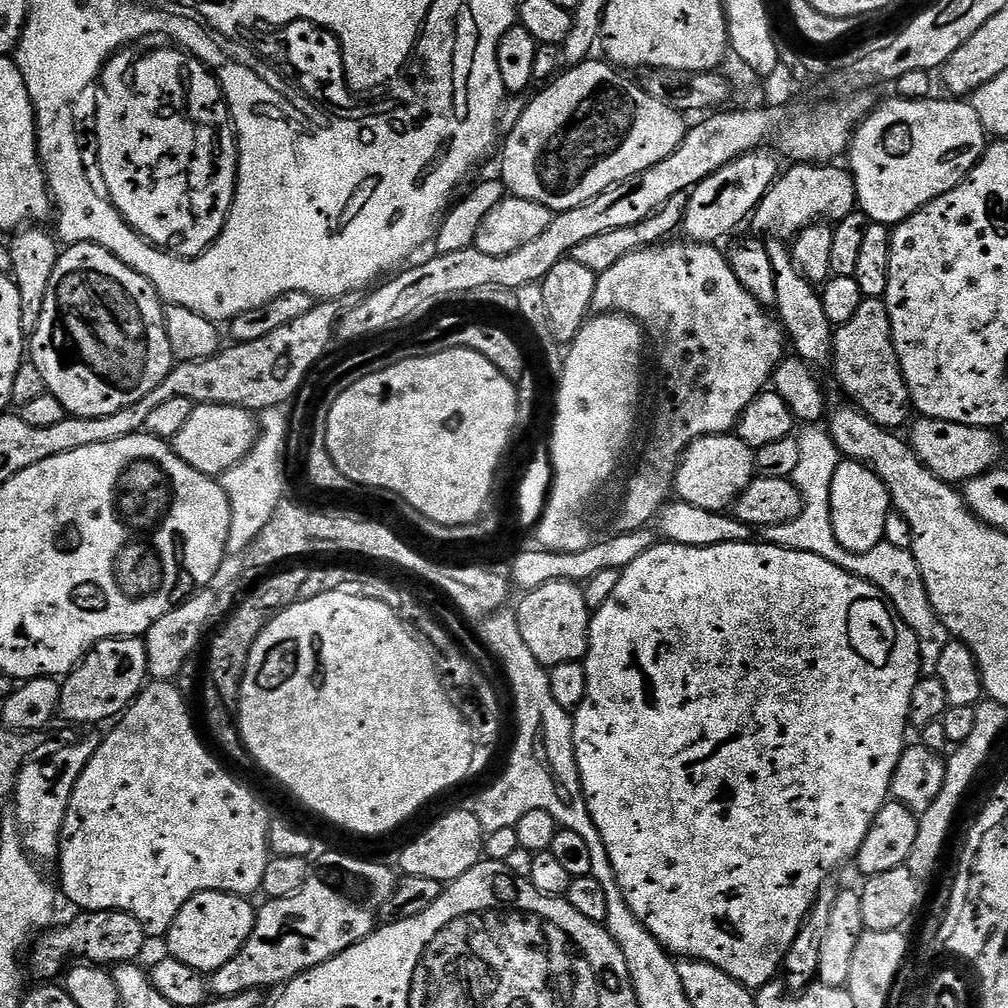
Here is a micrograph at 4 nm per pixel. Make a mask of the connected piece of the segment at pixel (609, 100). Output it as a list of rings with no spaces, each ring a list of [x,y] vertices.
[[[589,58],[582,64],[561,71],[551,83],[541,87],[544,89],[536,97],[531,97],[528,100],[528,105],[522,114],[522,118],[518,118],[518,122],[513,128],[507,129],[505,136],[508,137],[505,140],[503,137],[502,140],[504,153],[500,156],[500,172],[498,172],[498,176],[499,179],[503,180],[505,189],[513,196],[521,196],[530,202],[538,202],[542,206],[546,206],[554,214],[565,212],[574,206],[582,206],[586,202],[593,200],[598,194],[602,194],[606,189],[612,188],[615,184],[620,184],[626,178],[650,170],[650,166],[662,162],[662,158],[670,158],[670,154],[674,154],[674,150],[678,150],[678,146],[684,140],[686,123],[684,124],[685,117],[681,113],[652,97],[648,92],[644,91],[639,83],[631,84],[624,77],[627,75],[621,74],[611,63],[605,62],[603,59],[600,59],[601,61],[596,59]]]

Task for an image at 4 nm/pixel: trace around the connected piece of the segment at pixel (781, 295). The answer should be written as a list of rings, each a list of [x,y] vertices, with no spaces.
[[[769,239],[766,247],[770,254],[770,266],[774,266],[776,275],[774,312],[783,327],[785,337],[790,341],[791,351],[793,348],[796,351],[793,353],[803,360],[805,365],[827,365],[832,359],[834,325],[830,322],[830,318],[826,318],[826,310],[822,310],[822,298],[817,285],[810,284],[806,278],[802,278],[802,274],[798,274],[789,245],[783,239]]]

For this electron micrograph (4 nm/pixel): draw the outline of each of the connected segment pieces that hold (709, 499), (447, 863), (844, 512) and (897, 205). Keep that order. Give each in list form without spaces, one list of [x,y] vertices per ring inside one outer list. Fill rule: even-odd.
[[[735,434],[700,436],[684,451],[676,465],[674,492],[690,506],[702,506],[702,510],[711,512],[724,512],[735,505],[742,490],[746,490],[756,475],[754,450]]]
[[[475,811],[448,812],[436,820],[417,840],[412,840],[400,852],[399,871],[404,876],[434,878],[439,884],[462,878],[466,870],[479,864],[484,856],[484,828],[478,822]]]
[[[841,459],[838,470],[834,470],[834,482],[830,482],[830,510],[834,538],[853,556],[867,557],[876,547],[884,544],[884,527],[893,507],[888,488],[878,478],[875,468],[860,464],[857,460]]]
[[[891,99],[873,108],[872,113],[852,133],[846,164],[856,183],[856,203],[859,211],[865,212],[869,221],[895,226],[925,208],[930,202],[942,198],[942,194],[957,188],[968,177],[972,167],[984,156],[986,133],[982,122],[978,122],[978,114],[974,114],[971,103],[963,99]]]

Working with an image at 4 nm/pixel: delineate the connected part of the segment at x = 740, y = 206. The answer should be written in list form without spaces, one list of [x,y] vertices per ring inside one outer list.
[[[771,151],[748,152],[696,185],[691,189],[684,211],[682,232],[688,235],[685,237],[697,244],[715,245],[720,242],[716,240],[730,235],[744,219],[745,223],[755,213],[764,195],[772,189],[782,172],[779,163],[781,161]]]

